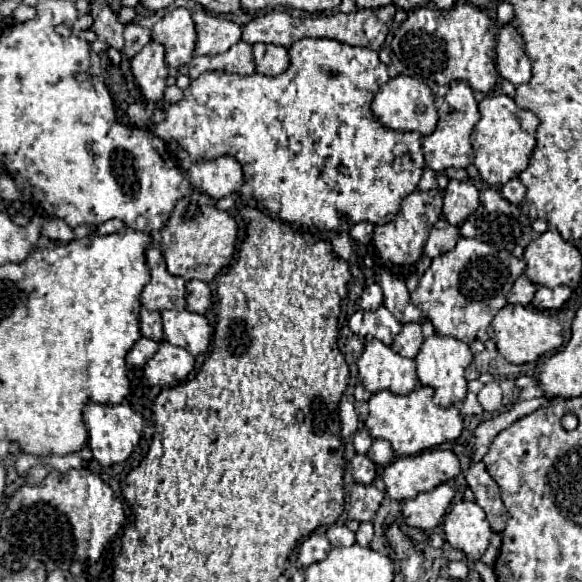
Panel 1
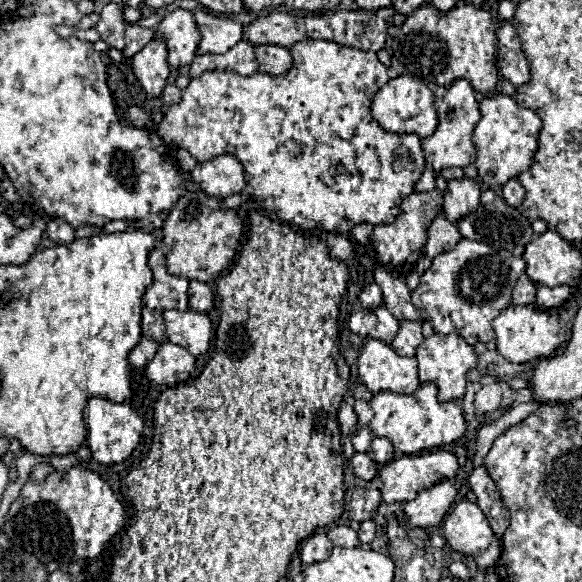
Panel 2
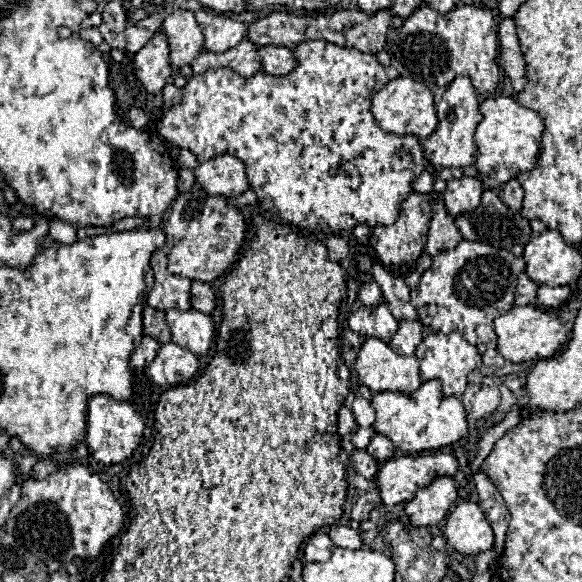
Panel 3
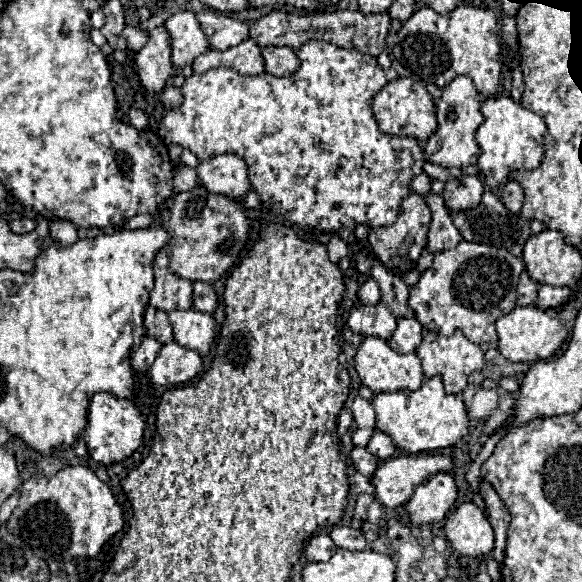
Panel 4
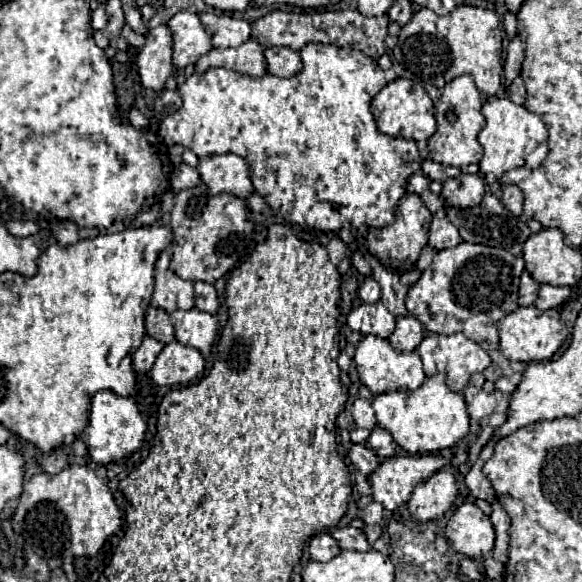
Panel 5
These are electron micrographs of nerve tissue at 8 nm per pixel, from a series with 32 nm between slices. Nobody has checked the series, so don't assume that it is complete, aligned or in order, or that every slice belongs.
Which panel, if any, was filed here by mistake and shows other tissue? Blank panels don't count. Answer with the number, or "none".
none

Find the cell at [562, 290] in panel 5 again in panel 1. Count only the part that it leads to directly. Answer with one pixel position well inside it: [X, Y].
[547, 299]

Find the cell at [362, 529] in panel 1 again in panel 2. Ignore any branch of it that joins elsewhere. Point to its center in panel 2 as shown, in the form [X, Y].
[367, 532]

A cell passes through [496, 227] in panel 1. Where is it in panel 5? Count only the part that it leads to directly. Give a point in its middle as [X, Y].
[489, 224]

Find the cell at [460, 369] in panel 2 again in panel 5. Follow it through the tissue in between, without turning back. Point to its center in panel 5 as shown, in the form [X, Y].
[454, 354]

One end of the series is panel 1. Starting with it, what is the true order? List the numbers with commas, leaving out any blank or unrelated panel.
1, 2, 3, 4, 5

